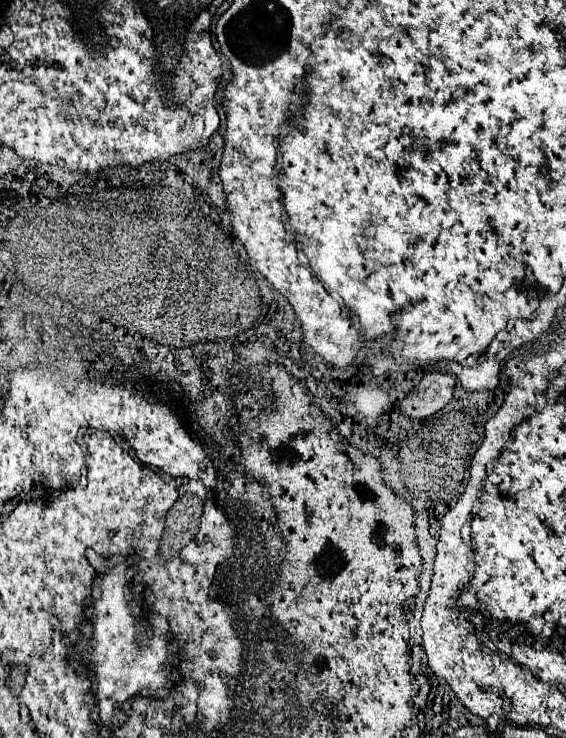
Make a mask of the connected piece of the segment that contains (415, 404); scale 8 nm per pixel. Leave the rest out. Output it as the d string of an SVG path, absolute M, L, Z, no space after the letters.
M433 371L399 403L399 409L409 419L425 419L443 409L453 397L453 377Z

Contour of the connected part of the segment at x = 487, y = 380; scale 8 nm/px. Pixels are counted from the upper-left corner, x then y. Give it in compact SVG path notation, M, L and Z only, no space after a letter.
M487 357L479 359L481 361L477 361L475 367L461 367L459 371L455 371L455 375L459 377L463 389L467 389L467 392L493 390L499 384L501 369L497 371L497 367L493 365L495 361L489 361Z

